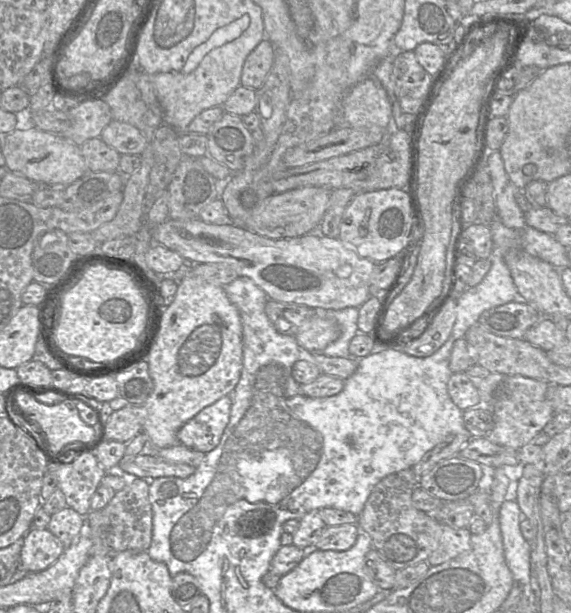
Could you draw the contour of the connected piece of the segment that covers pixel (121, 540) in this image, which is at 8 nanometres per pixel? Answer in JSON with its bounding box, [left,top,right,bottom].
[85,478,152,552]

